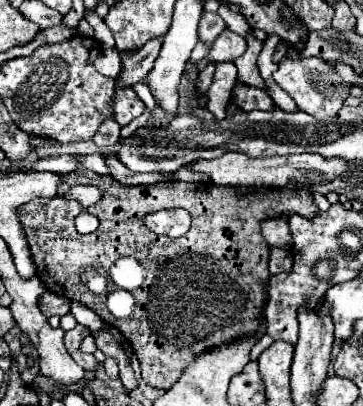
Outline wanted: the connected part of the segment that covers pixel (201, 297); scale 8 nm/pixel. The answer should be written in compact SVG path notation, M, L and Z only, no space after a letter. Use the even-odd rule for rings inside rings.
M77 168L71 174L63 174L63 182L55 198L35 198L21 206L21 222L25 226L25 236L29 240L29 248L33 254L33 262L37 266L37 276L45 282L47 290L65 296L71 302L81 302L99 314L107 324L115 326L125 340L131 344L137 360L141 362L143 380L155 388L169 390L183 370L203 352L219 348L223 344L249 338L259 332L259 326L265 324L265 304L267 304L267 286L269 286L269 244L261 236L259 222L263 218L277 218L281 214L305 214L313 218L319 208L313 204L311 192L289 184L285 188L223 188L211 182L195 184L195 182L157 182L149 186L121 186L113 176L99 176L91 170ZM75 186L97 186L101 190L101 200L89 208L81 208L77 200L67 200L65 194ZM163 208L185 208L191 214L191 230L181 238L157 236L149 228L145 228L143 218L153 210ZM87 210L99 218L99 228L91 234L79 234L75 230L75 216ZM121 256L133 256L147 272L145 282L133 290L137 300L135 310L129 318L115 318L107 308L107 294L93 294L85 286L83 274L109 274L113 260Z

